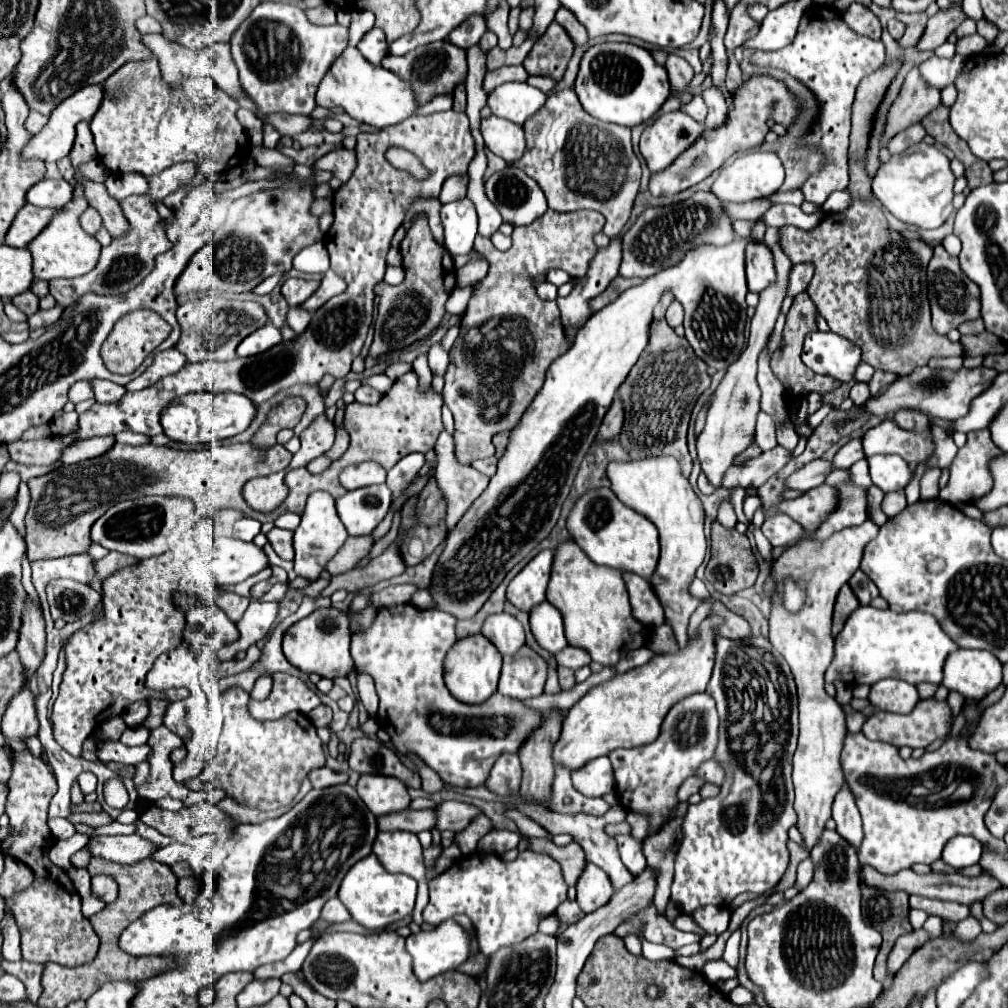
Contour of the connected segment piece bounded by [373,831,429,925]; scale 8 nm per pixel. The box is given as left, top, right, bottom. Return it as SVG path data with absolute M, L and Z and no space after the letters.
M409 831L379 833L375 839L373 853L387 871L405 873L417 879L418 892L412 917L415 923L422 925L422 911L429 902L429 888L423 863L423 847L417 835Z

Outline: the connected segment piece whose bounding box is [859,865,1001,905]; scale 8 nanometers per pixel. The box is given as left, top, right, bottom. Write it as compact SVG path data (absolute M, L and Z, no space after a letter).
M861 865L859 879L861 879L861 883L867 883L867 887L883 887L887 891L907 891L909 895L915 893L915 895L921 895L921 897L941 899L941 901L955 901L955 903L963 903L963 905L971 905L973 901L981 901L991 891L1001 887L1001 883L991 875L979 875L979 877L963 877L963 875L957 875L957 873L951 873L951 875L945 875L945 873L917 875L911 869L899 871L895 875L883 875L883 873L875 871L873 867L867 867L867 865Z

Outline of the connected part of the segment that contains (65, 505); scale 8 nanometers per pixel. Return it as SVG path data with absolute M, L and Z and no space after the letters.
M115 443L107 453L87 459L75 465L59 465L47 475L29 479L29 511L25 515L27 529L27 559L57 559L67 555L87 553L91 539L87 537L91 525L115 503L127 499L139 499L145 495L161 497L185 497L197 505L199 517L209 517L219 509L237 509L245 517L253 517L261 523L275 521L277 511L259 513L253 511L243 495L243 485L259 475L269 475L287 469L291 453L283 445L275 445L261 453L249 443L237 445L211 445L203 451L177 451L157 445L123 445Z

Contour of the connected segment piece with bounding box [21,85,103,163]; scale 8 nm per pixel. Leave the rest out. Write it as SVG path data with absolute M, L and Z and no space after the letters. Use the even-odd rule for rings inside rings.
M89 85L89 87L83 87L79 89L77 93L73 93L71 97L67 97L65 101L61 101L53 113L49 115L49 121L47 125L43 127L43 131L39 131L35 137L31 137L31 141L27 143L27 147L23 147L21 151L21 159L23 161L29 161L29 159L41 159L43 163L57 163L59 159L67 157L69 151L71 151L71 145L73 145L73 137L75 137L75 125L79 121L89 121L99 105L101 105L101 99L103 99L103 87L99 85Z

